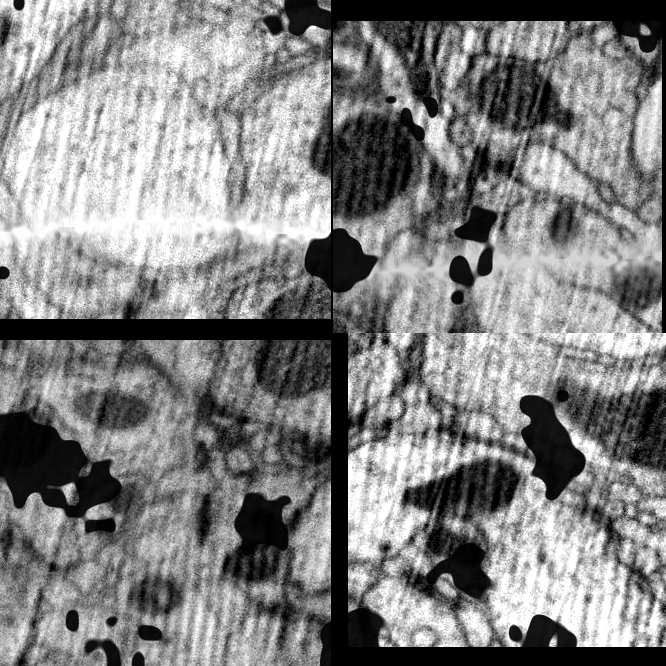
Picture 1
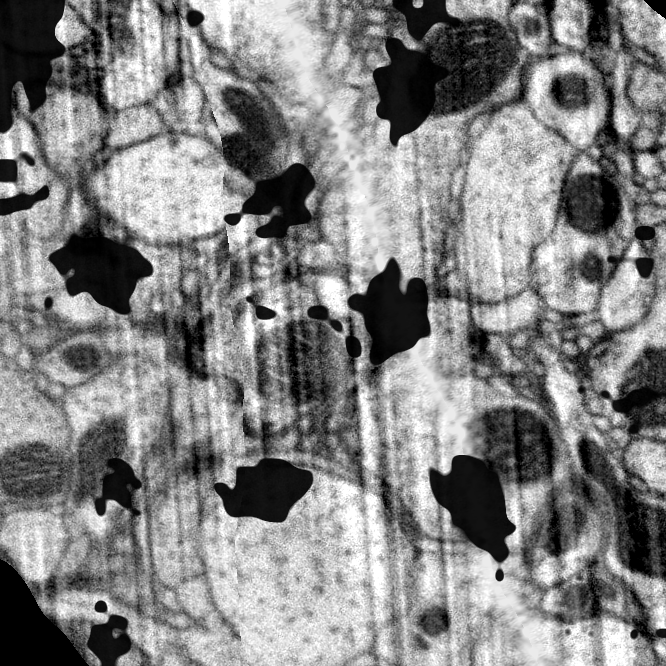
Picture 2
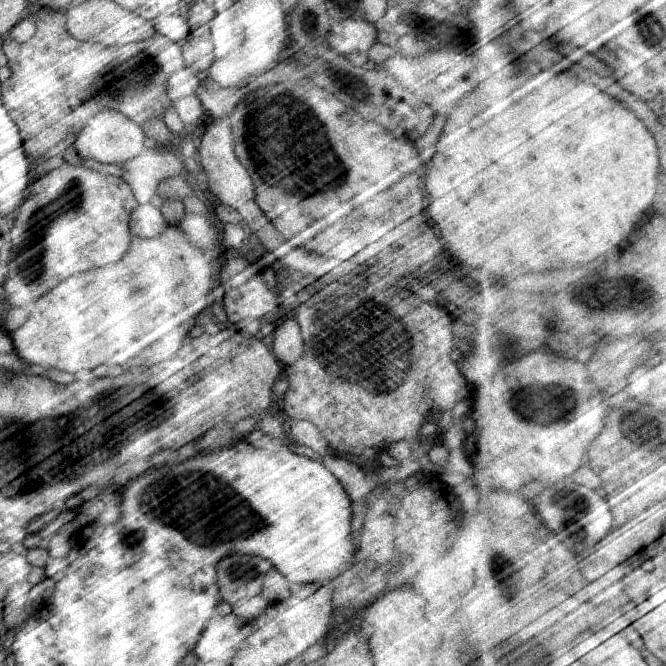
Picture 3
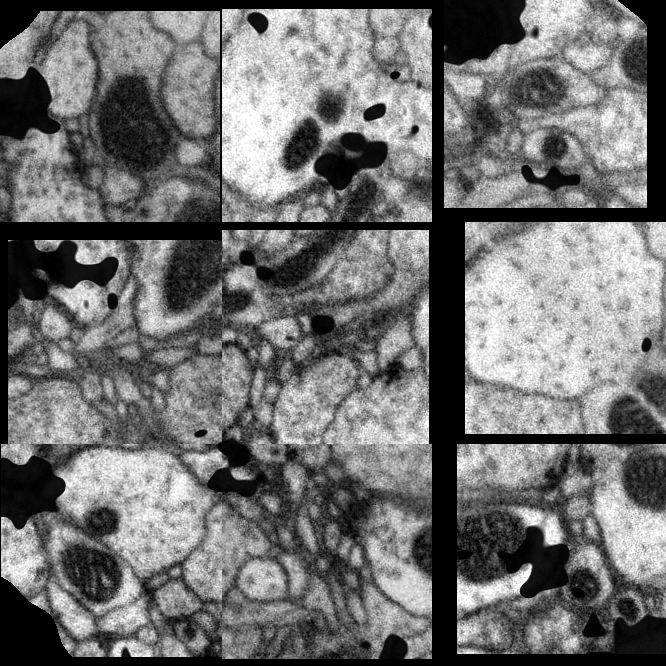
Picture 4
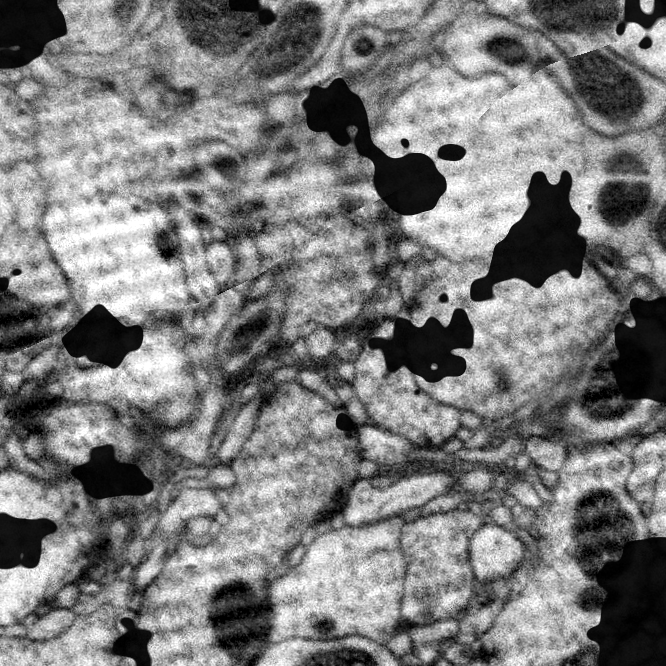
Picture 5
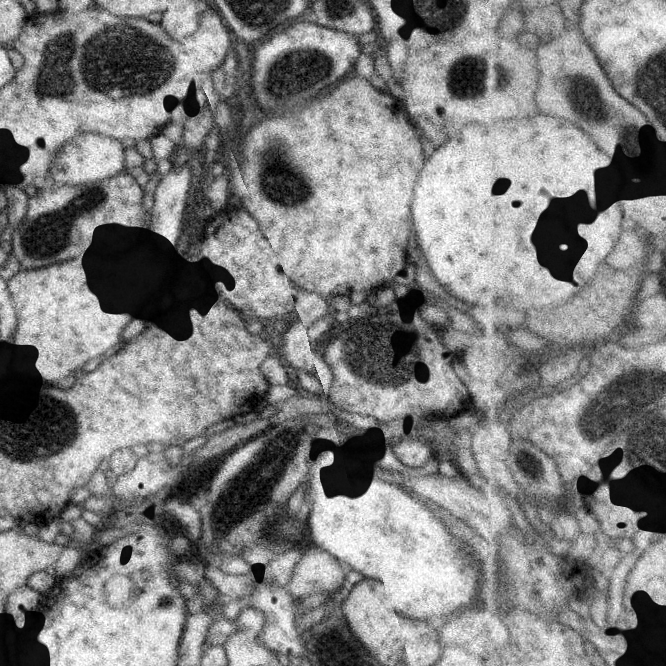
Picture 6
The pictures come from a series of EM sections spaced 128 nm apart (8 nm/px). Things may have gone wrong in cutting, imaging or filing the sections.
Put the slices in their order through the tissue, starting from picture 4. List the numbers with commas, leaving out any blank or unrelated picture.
4, 5, 6, 2, 1, 3

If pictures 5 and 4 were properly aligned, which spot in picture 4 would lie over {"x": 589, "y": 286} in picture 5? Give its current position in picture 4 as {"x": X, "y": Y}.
{"x": 543, "y": 462}

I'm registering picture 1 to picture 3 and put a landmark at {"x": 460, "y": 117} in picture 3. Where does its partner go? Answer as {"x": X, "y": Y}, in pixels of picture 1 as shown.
{"x": 190, "y": 103}

